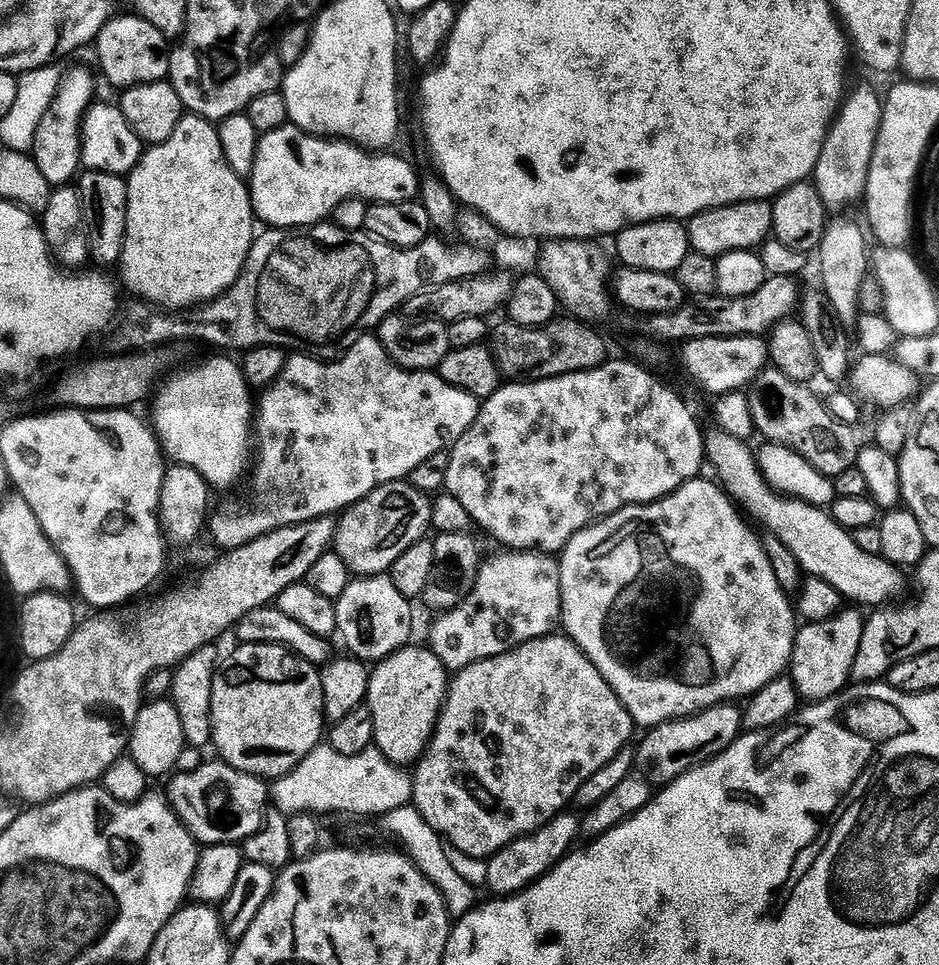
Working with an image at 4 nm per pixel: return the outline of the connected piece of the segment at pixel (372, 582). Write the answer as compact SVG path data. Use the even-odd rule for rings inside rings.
M387 575L356 578L335 601L339 639L348 643L353 657L361 662L379 662L413 643L413 601L407 600Z

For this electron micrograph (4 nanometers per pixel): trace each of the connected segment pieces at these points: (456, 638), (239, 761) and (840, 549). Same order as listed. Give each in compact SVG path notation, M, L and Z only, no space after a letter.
M543 552L501 553L481 563L472 591L455 607L458 609L446 613L432 628L431 650L449 670L469 668L471 664L513 652L526 642L553 635L561 623L561 561Z
M240 644L237 652L232 656L232 665L221 671L214 682L214 698L212 699L212 744L220 751L219 759L232 768L244 773L246 776L255 776L265 782L275 782L289 772L295 771L297 767L316 748L321 747L322 737L326 732L326 717L324 714L324 677L321 669L306 662L296 653L281 644Z
M722 429L713 430L705 433L705 457L707 463L714 466L720 486L753 523L763 524L788 548L805 575L825 581L843 599L869 608L885 605L882 603L903 590L906 582L901 567L881 555L867 554L851 533L834 522L829 511L776 492L761 474L759 461L745 441L726 434Z

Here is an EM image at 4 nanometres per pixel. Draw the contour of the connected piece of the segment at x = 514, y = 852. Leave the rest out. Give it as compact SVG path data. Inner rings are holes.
M561 814L540 828L533 836L517 841L503 852L491 857L487 863L488 888L496 898L511 898L532 888L537 881L545 878L565 856L569 855L571 846L580 836L580 820L571 820L568 814Z

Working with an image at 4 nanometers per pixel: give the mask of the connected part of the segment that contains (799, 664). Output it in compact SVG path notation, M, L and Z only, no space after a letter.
M843 612L835 618L805 623L797 631L790 679L796 685L796 695L801 701L828 700L838 695L852 680L852 667L862 642L865 617L856 612Z

